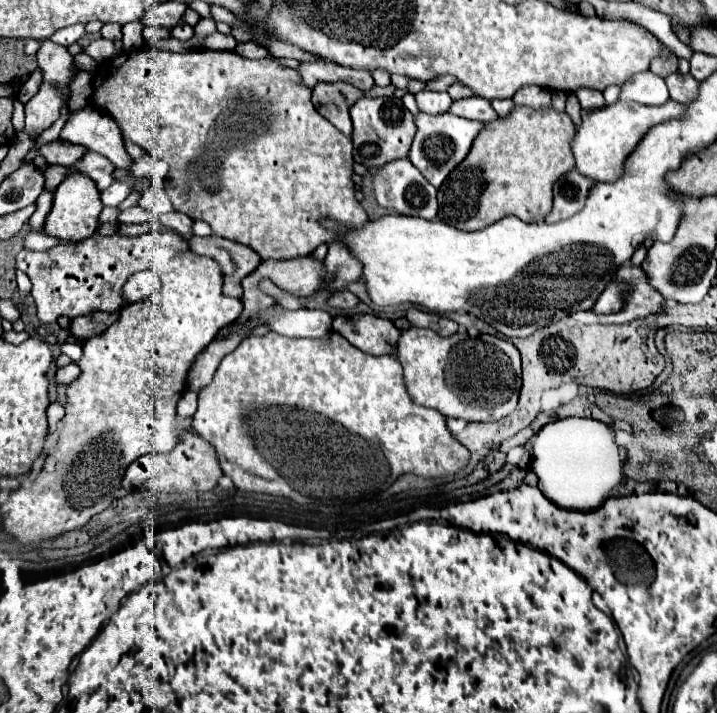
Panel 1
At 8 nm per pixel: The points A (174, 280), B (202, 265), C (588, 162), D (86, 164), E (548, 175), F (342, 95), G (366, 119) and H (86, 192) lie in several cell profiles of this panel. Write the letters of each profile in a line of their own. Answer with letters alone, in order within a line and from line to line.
A B
C
D
E
F
G
H

